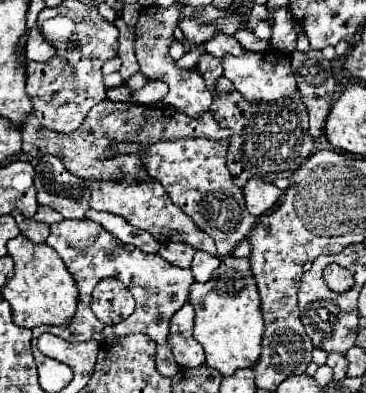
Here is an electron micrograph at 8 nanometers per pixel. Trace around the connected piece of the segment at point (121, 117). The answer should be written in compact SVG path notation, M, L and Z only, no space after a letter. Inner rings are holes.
M103 99L99 105L95 105L79 129L73 133L55 133L49 129L43 129L35 117L27 117L27 125L21 131L23 137L23 153L31 157L43 157L43 155L55 155L63 161L65 169L69 173L81 177L81 179L95 179L95 177L107 177L117 179L121 173L131 173L139 177L141 181L153 181L141 167L141 157L147 151L147 147L155 141L173 141L183 137L209 137L209 139L225 139L229 137L229 129L221 129L211 113L203 113L199 119L187 117L175 109L165 107L147 107L137 103L115 103L109 99ZM117 141L135 141L141 143L143 149L137 155L115 155L109 159L103 159L103 153L117 143Z

